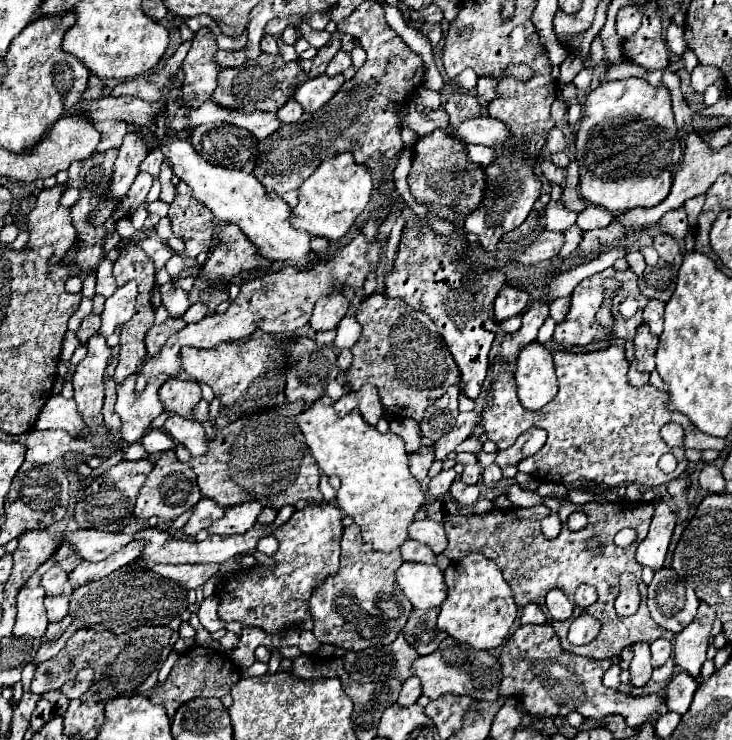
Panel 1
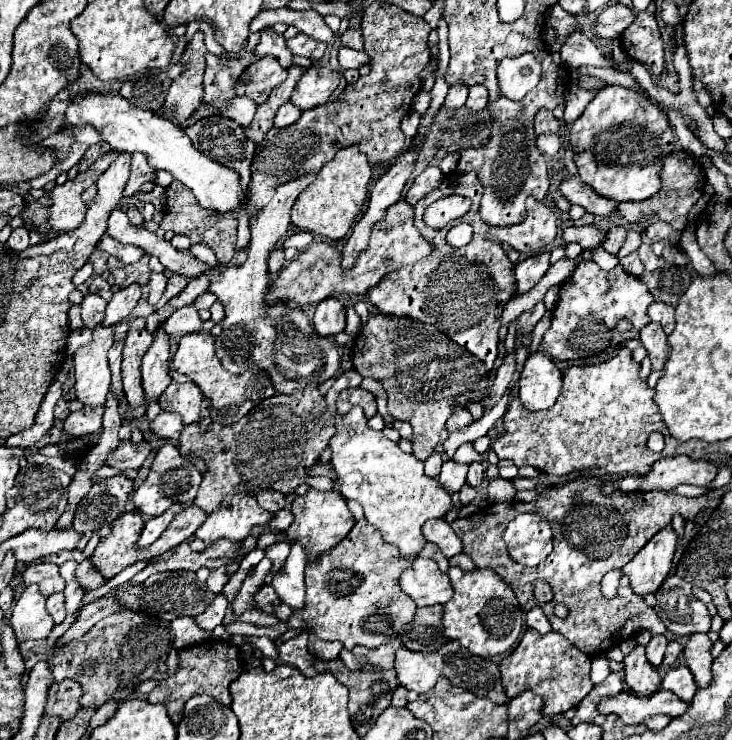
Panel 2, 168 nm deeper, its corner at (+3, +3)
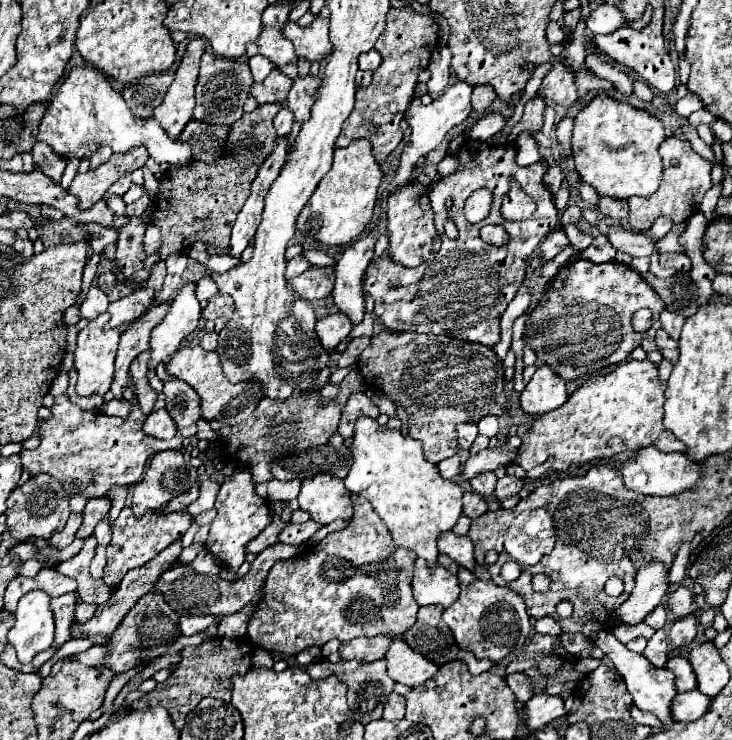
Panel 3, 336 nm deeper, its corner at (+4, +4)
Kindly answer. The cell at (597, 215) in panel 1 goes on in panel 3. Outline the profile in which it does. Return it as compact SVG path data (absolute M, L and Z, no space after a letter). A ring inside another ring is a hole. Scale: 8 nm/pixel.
M671 136L661 144L659 154L663 158L663 180L661 180L659 190L655 194L651 194L649 198L633 196L633 198L627 200L629 202L629 212L631 212L629 214L629 224L631 224L633 230L639 230L639 232L649 232L651 224L659 216L667 216L675 224L685 222L689 216L693 216L699 210L705 192L713 186L713 180L711 180L713 164L709 164L709 160L699 156L687 140Z

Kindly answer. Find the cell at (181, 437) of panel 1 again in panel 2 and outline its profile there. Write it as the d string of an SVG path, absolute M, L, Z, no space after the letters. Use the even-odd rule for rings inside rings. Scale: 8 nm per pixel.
M162 411L152 423L150 423L150 429L160 437L160 439L166 439L166 441L178 441L180 435L182 435L182 417L178 417L176 413L166 413Z

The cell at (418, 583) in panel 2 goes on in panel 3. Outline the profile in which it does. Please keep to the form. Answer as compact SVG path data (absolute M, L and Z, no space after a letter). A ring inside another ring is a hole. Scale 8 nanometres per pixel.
M417 560L413 576L413 596L419 606L439 604L447 608L459 596L459 580L457 576L449 574L443 566L431 570L423 560Z

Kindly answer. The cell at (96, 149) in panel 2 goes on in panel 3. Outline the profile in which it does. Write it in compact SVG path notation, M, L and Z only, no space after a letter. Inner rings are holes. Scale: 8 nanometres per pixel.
M99 146L99 150L91 156L91 168L97 168L97 166L101 166L103 162L107 162L111 154L113 154L113 152L111 152L109 146Z

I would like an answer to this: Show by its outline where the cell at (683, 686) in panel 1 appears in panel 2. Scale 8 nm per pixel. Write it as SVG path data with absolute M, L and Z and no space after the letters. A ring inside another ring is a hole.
M684 665L670 669L666 673L666 677L662 679L662 687L668 689L668 691L672 691L674 695L678 695L680 701L686 701L686 703L692 701L696 689L698 689L696 683L694 683L694 677L690 673L690 669L684 667Z

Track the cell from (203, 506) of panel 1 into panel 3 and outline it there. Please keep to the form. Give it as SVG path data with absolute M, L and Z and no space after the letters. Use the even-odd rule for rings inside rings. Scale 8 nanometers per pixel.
M123 508L121 514L115 518L113 522L113 538L107 546L107 566L105 566L105 574L103 574L103 582L115 590L117 584L123 580L123 576L137 566L147 564L155 554L159 554L161 550L165 550L169 544L173 544L179 536L183 536L189 526L191 526L191 516L187 512L171 512L171 514L163 514L163 512L147 512L141 520L133 516L131 508Z

